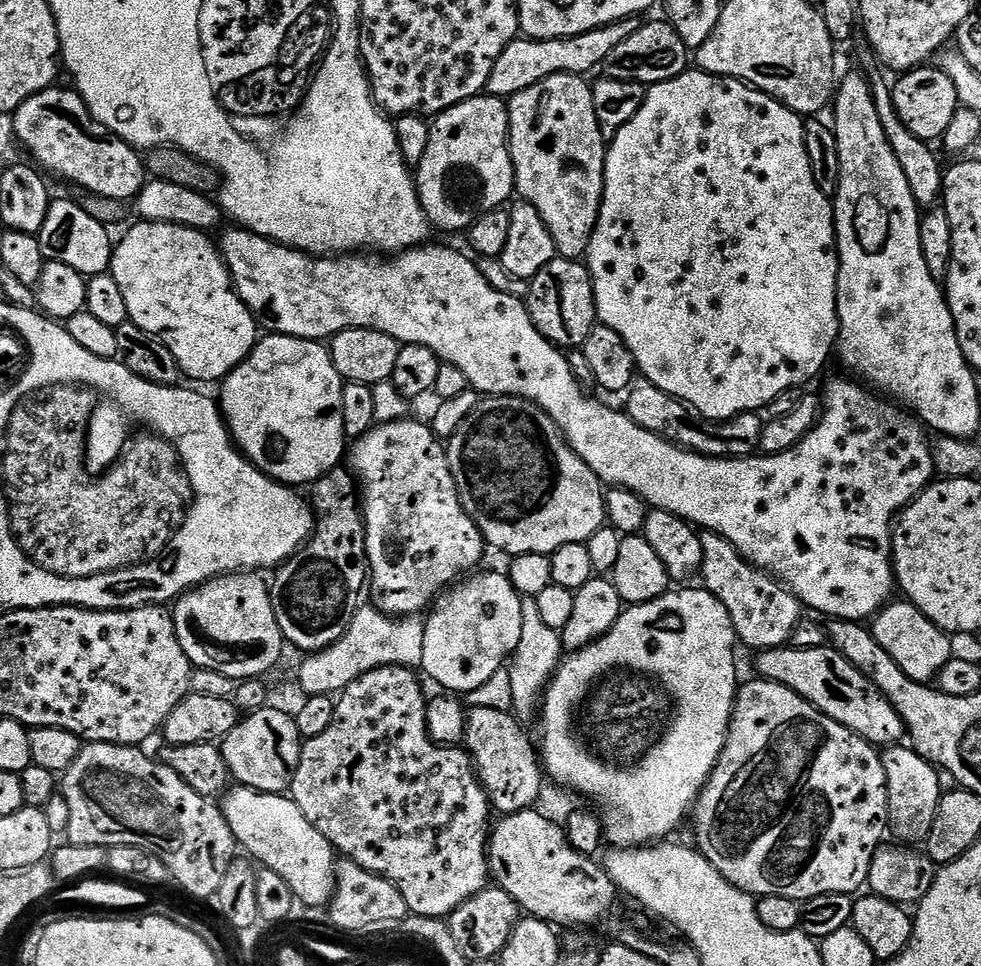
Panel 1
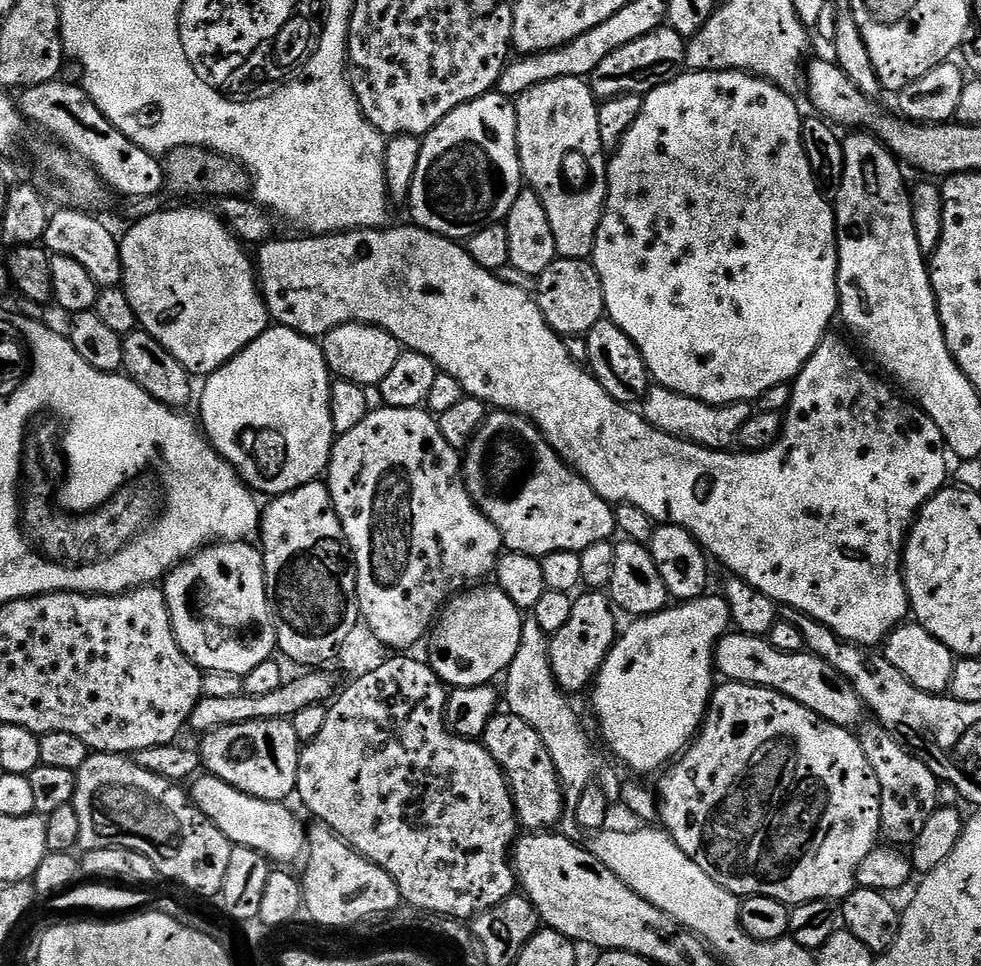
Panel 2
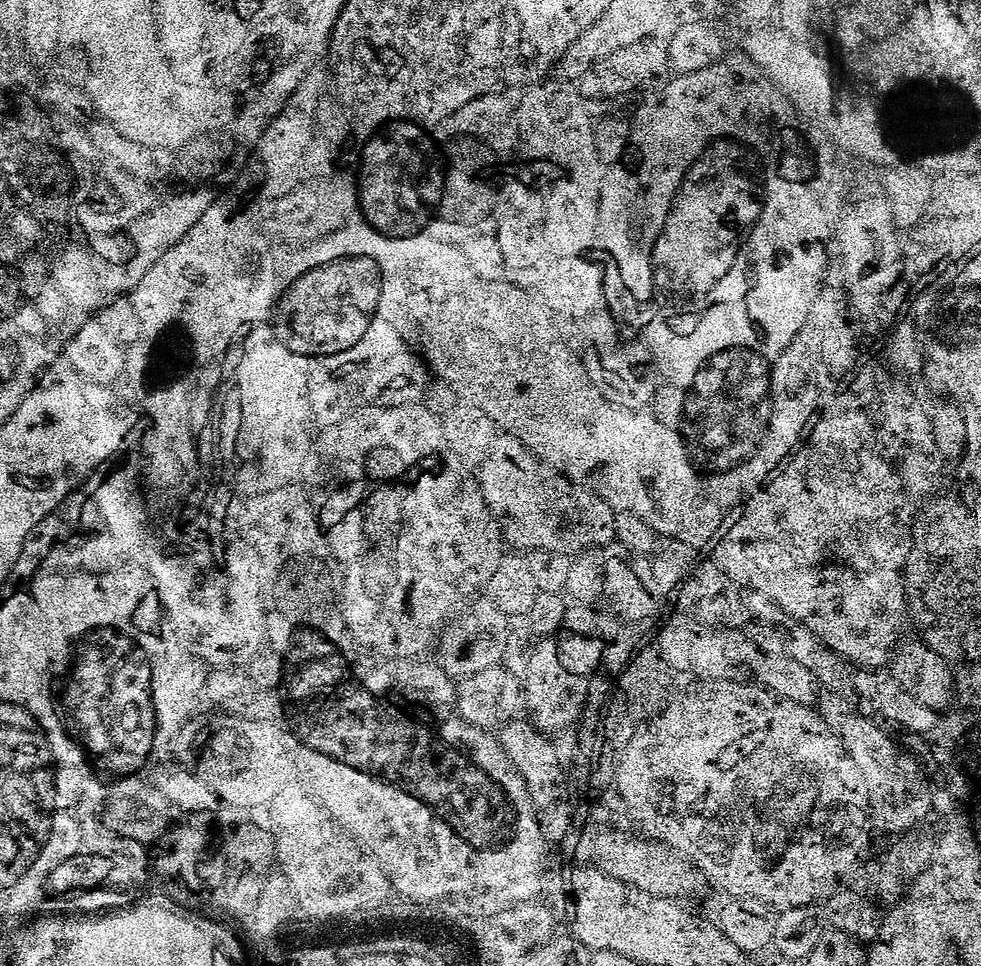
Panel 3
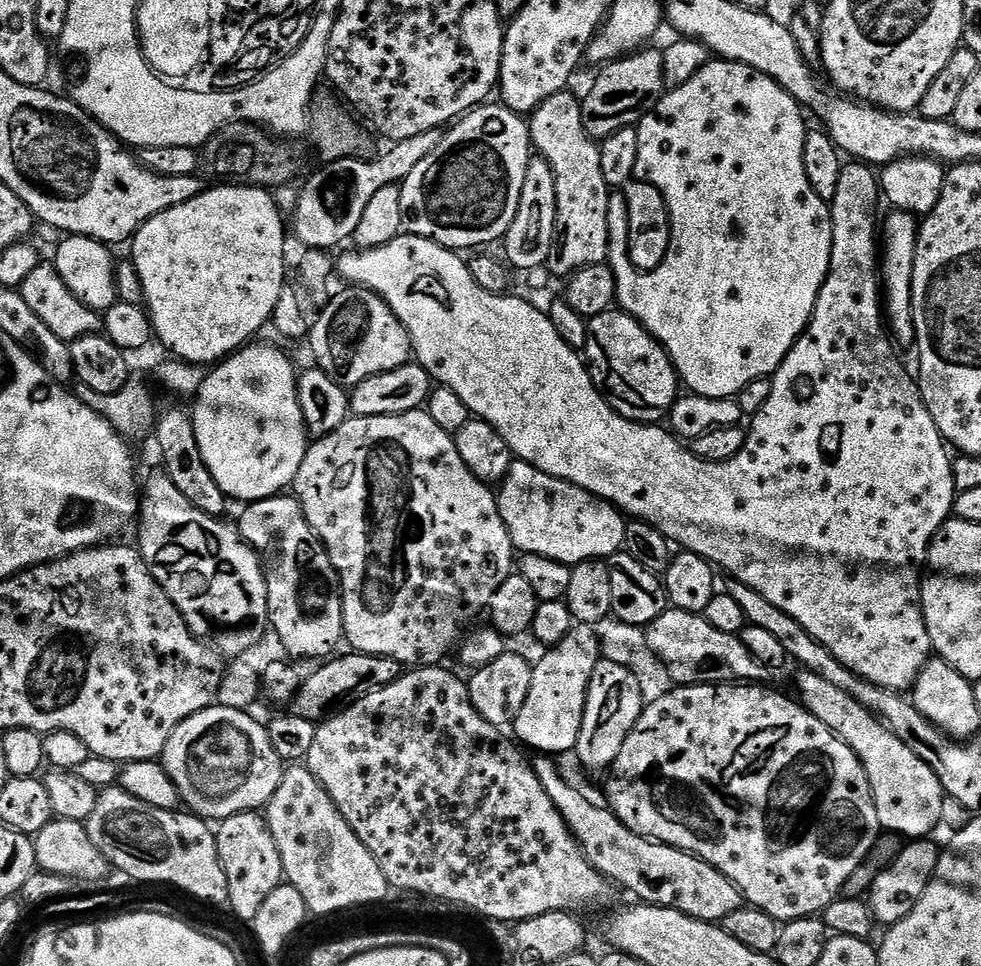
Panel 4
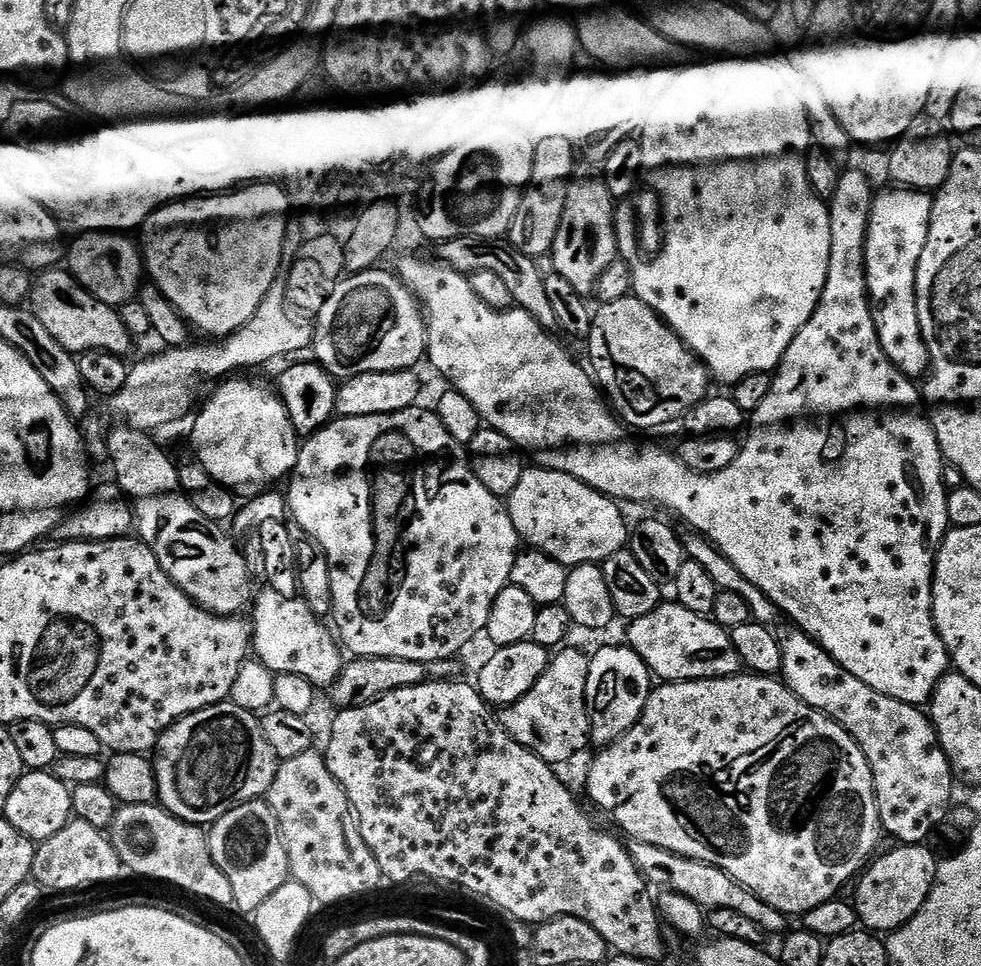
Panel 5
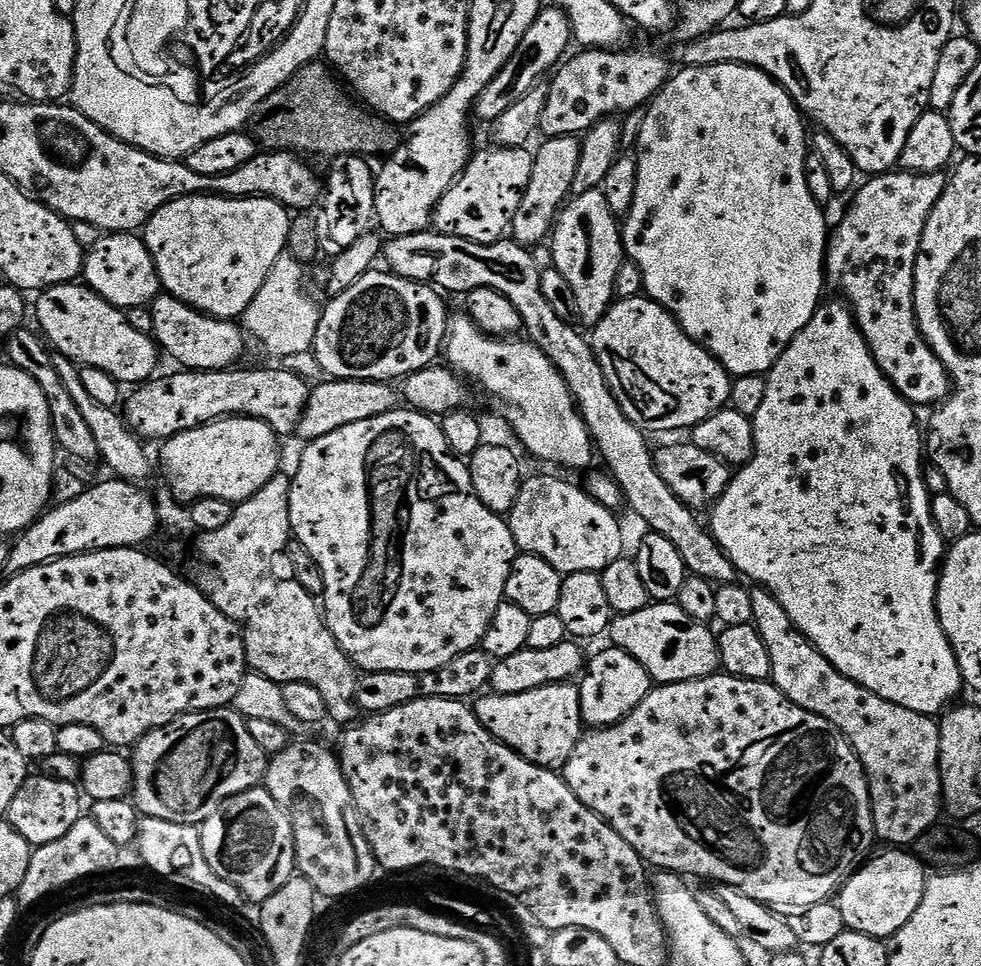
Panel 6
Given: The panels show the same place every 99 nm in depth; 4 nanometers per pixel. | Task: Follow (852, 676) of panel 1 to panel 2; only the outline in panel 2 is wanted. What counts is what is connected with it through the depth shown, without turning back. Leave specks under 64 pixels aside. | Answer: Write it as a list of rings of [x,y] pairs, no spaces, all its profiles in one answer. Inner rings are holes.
[[[739,630],[729,631],[716,646],[714,668],[724,675],[723,679],[738,684],[753,684],[759,688],[772,688],[784,696],[794,698],[802,706],[817,712],[824,720],[851,729],[865,719],[866,707],[856,687],[834,666],[811,652],[783,652],[772,645],[771,639],[763,636],[748,636]]]

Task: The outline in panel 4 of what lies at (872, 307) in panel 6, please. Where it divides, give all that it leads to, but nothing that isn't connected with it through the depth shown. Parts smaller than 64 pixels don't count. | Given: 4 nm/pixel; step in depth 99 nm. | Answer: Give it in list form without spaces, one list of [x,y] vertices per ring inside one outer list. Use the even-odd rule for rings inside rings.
[[[892,210],[889,213],[888,221],[885,224],[883,221],[882,224],[882,300],[886,305],[886,324],[897,345],[912,346],[916,342],[916,323],[912,309],[912,279],[920,224],[911,212]]]

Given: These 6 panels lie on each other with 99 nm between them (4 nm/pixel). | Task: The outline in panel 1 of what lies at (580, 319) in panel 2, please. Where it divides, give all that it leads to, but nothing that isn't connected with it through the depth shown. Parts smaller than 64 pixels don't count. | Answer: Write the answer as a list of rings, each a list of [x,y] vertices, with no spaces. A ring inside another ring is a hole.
[[[551,260],[530,281],[526,303],[540,333],[561,350],[583,349],[588,335],[598,324],[592,274],[580,260]]]

